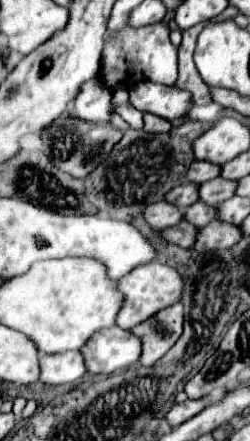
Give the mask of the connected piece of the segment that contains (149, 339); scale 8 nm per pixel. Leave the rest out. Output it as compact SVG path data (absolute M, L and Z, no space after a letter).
M175 304L135 326L131 332L143 340L143 354L139 362L143 366L151 366L159 358L163 358L179 340L183 332L183 322L183 304Z

